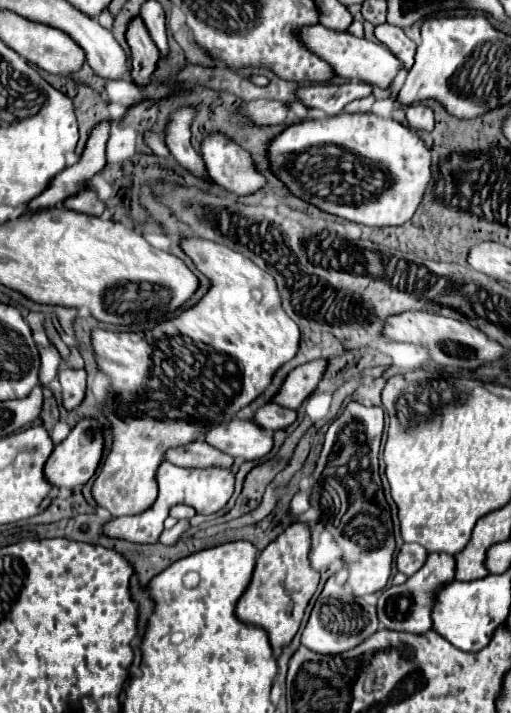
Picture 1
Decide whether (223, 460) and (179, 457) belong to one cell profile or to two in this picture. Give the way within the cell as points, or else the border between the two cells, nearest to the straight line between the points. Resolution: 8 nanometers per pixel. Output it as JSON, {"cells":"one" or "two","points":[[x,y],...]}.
{"cells":"one","points":[[201,458]]}

